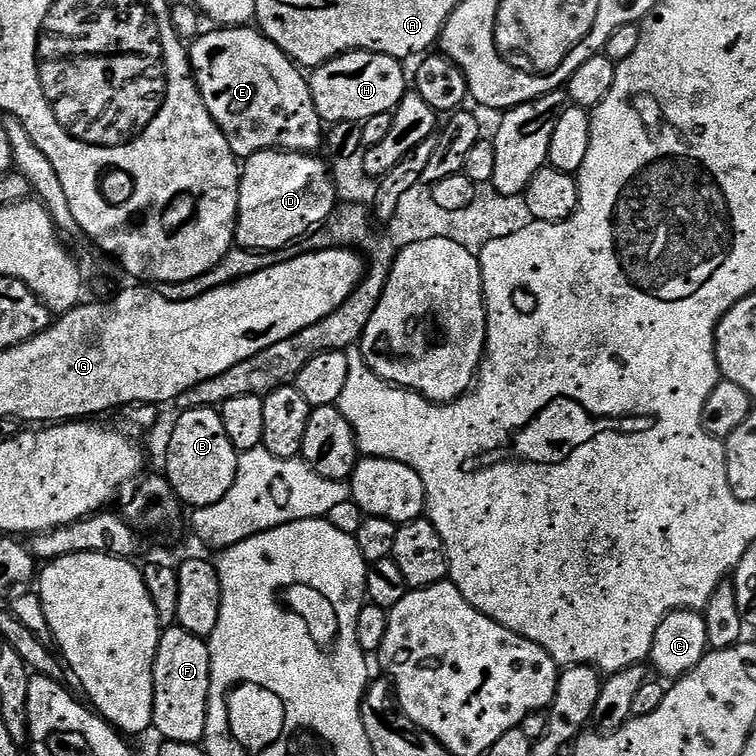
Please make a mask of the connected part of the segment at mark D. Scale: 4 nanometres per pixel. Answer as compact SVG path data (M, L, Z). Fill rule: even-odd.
M273 150L243 161L238 194L235 243L257 252L275 252L295 245L327 220L338 203L329 165L307 152Z

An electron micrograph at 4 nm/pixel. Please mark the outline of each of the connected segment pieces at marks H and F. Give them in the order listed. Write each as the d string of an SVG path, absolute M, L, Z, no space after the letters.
M346 52L326 61L311 73L308 85L321 121L329 125L338 122L361 122L374 118L374 114L392 112L409 91L410 80L404 77L405 65L393 56L377 52Z
M173 626L160 633L154 662L154 706L152 728L164 735L165 741L200 744L206 734L206 714L210 694L210 650L203 636L190 634Z

